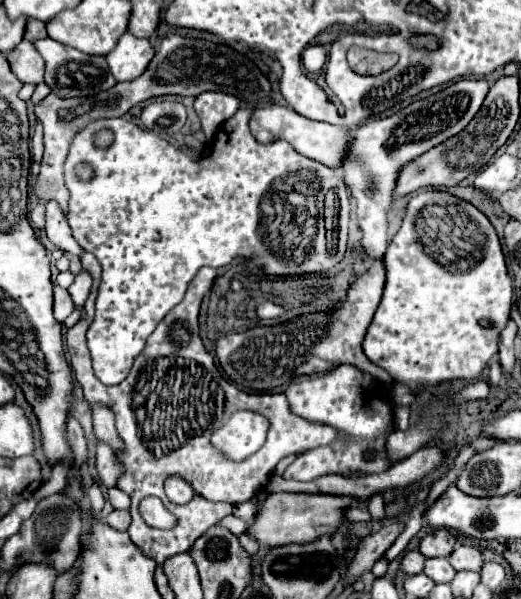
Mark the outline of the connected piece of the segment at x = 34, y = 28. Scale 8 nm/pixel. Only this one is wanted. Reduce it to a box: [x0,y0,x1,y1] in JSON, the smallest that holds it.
[24,18,48,42]

